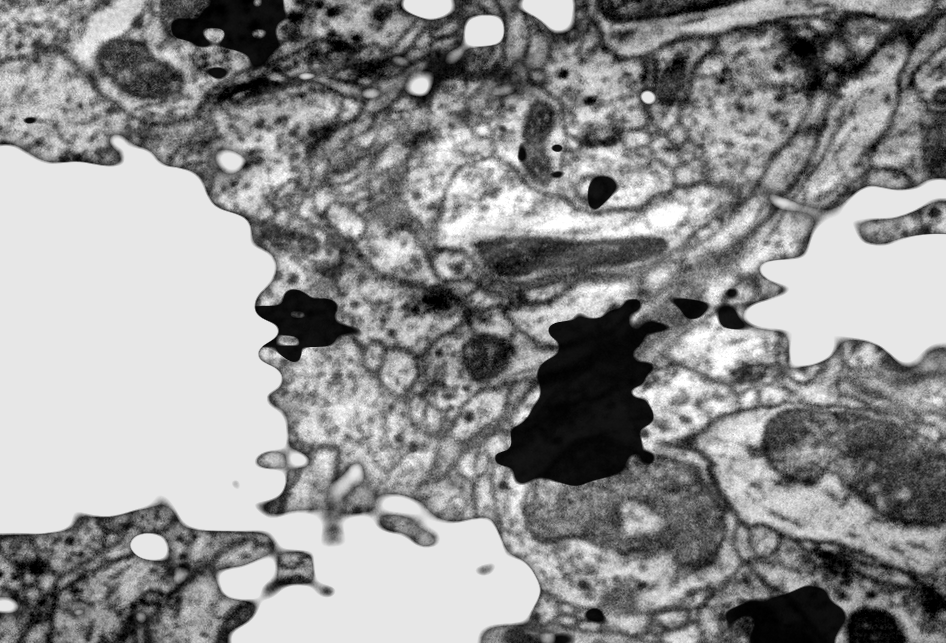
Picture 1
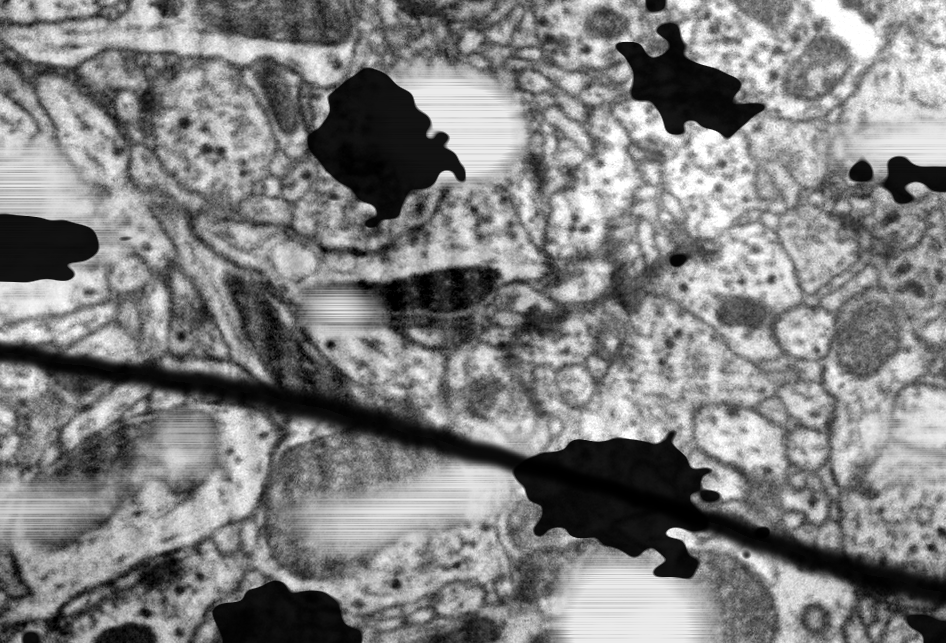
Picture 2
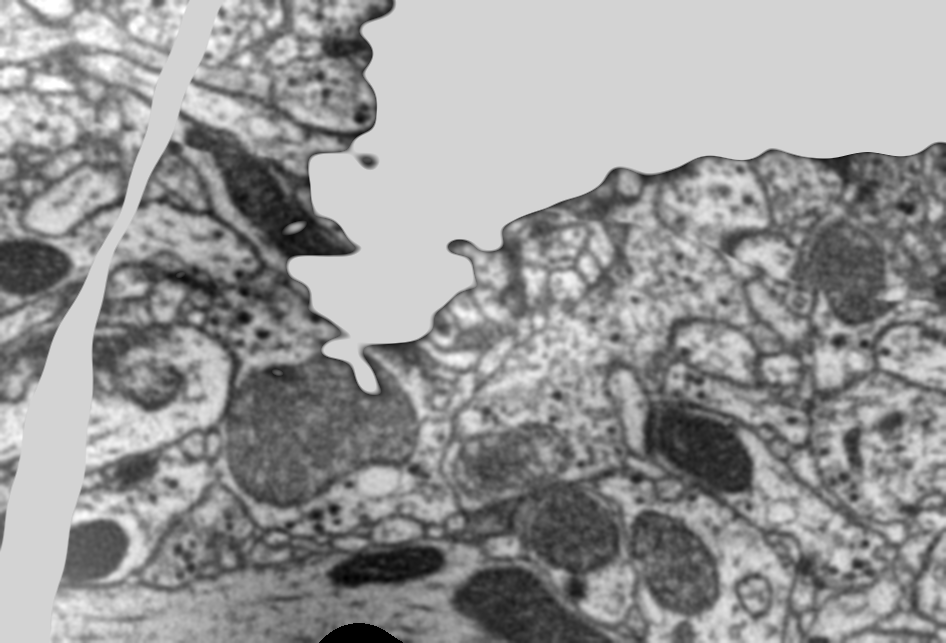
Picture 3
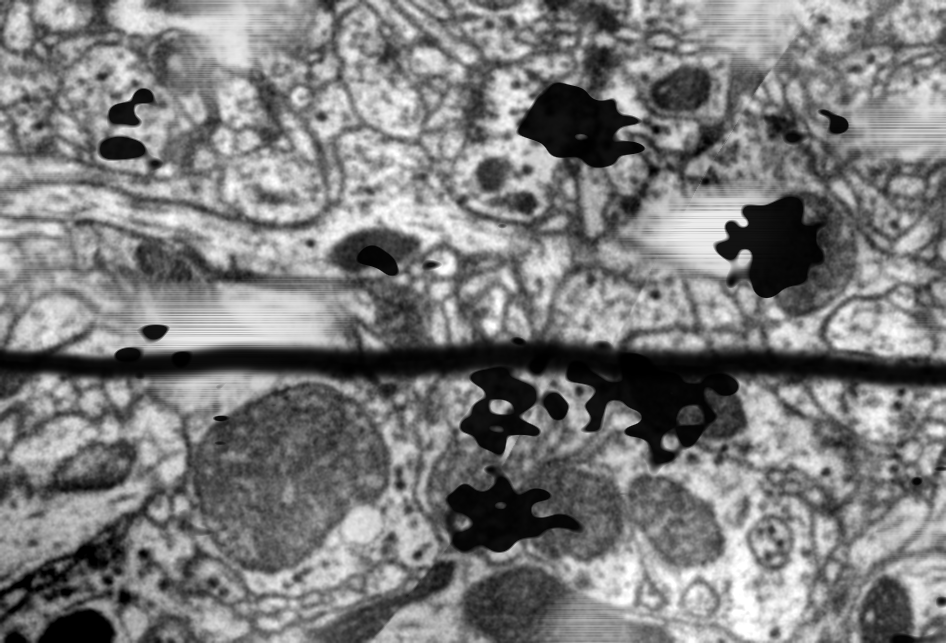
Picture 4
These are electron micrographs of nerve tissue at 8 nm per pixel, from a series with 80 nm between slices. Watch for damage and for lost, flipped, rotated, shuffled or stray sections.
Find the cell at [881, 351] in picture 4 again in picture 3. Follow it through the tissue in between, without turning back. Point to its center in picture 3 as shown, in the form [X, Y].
[924, 358]

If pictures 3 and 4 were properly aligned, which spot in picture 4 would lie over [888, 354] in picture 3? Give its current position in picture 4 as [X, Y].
[848, 338]

